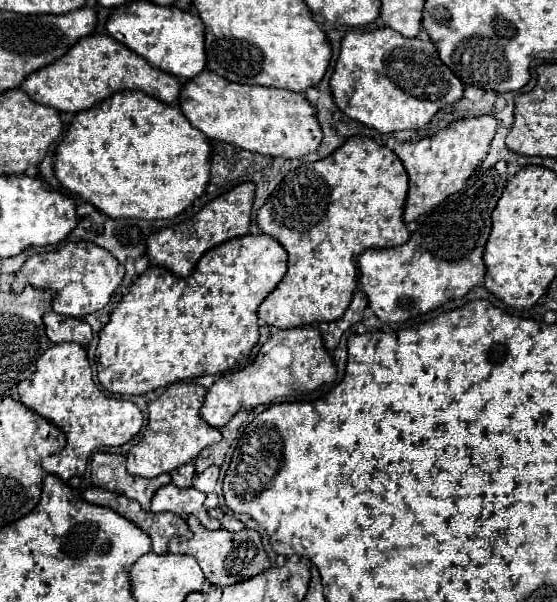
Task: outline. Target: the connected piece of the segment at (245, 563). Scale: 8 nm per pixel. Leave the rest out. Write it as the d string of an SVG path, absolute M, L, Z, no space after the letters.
M189 516L187 518L187 524L193 532L193 538L173 538L169 542L169 552L173 554L189 554L193 556L205 578L215 584L215 586L231 586L231 584L237 584L237 582L243 582L243 580L249 580L257 574L261 574L263 570L269 568L269 558L263 550L263 544L261 544L261 536L255 532L255 530L247 530L243 528L241 532L229 532L229 530L205 530L201 528L201 522L195 520L195 516Z

